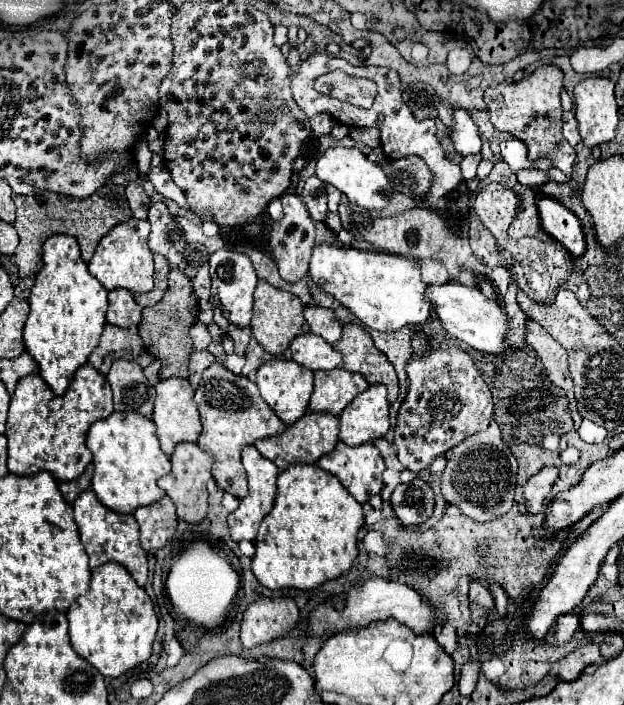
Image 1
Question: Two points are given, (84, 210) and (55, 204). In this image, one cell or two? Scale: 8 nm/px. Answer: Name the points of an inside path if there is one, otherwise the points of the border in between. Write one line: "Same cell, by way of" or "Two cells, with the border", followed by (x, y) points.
Same cell, by way of (82, 209)

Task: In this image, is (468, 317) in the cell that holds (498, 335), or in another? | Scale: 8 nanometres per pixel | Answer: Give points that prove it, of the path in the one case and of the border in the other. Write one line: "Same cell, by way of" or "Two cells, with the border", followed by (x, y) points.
Same cell, by way of (484, 318)

